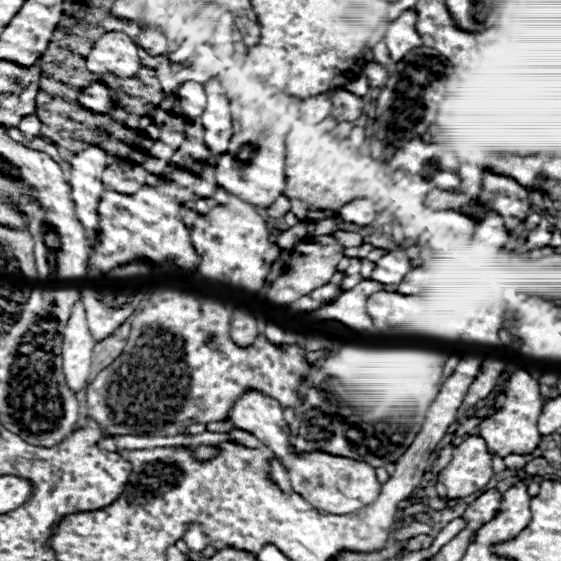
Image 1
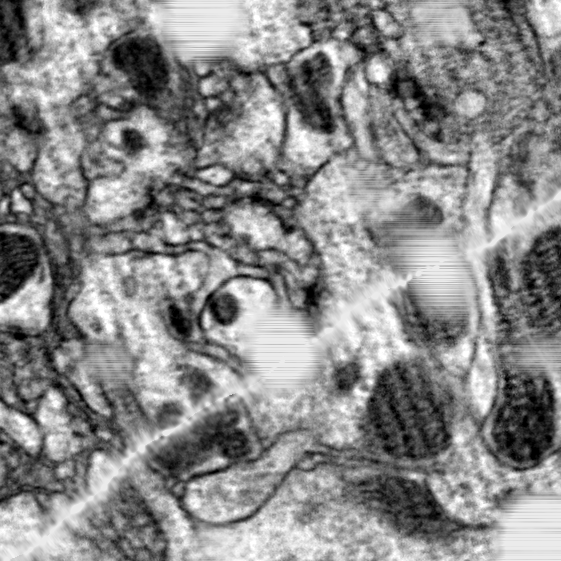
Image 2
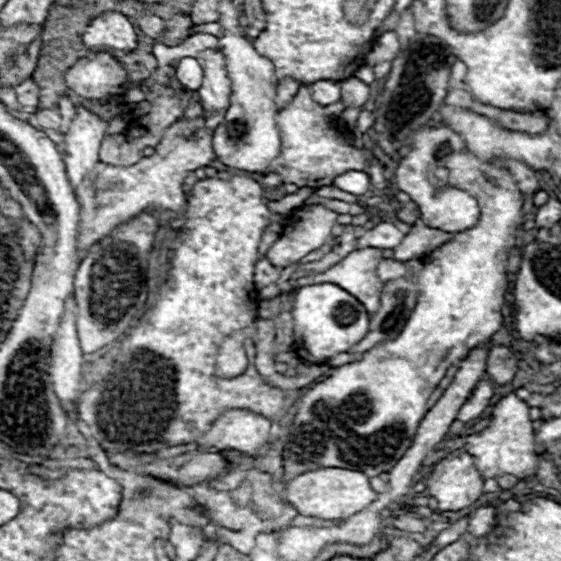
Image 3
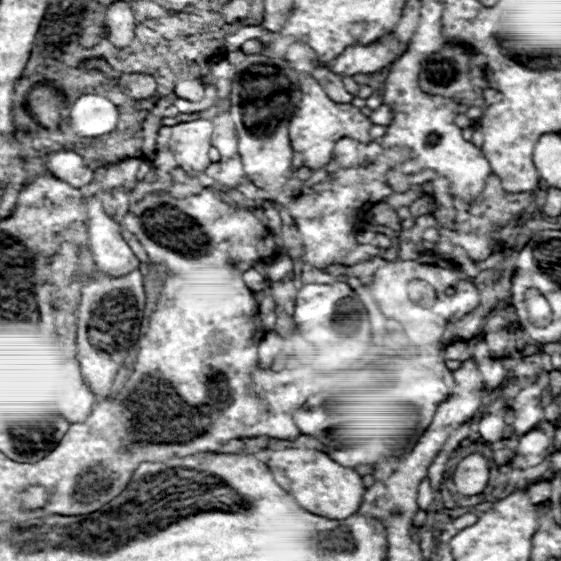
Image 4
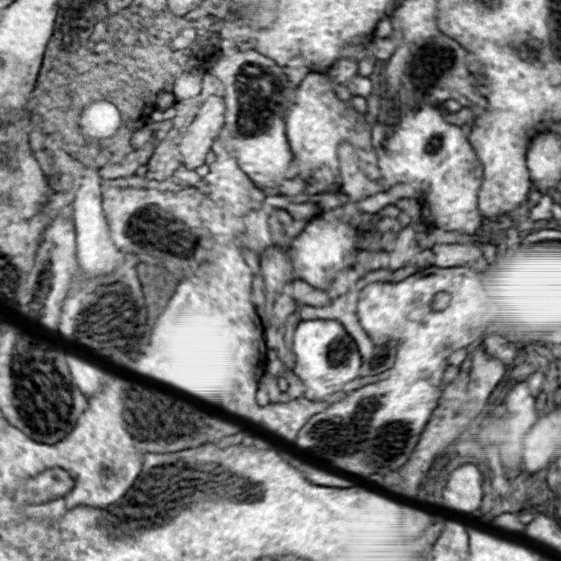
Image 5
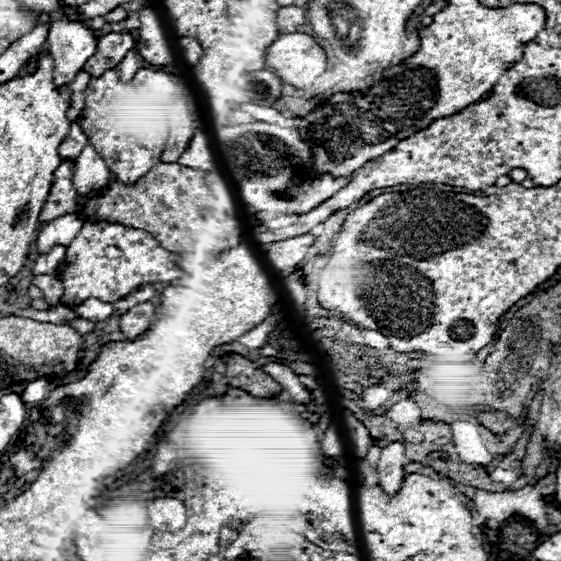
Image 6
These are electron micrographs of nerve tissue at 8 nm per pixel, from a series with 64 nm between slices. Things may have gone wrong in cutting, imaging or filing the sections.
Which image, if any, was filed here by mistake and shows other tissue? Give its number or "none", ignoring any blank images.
6

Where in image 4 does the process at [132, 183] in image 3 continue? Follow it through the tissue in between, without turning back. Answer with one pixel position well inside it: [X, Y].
[202, 239]

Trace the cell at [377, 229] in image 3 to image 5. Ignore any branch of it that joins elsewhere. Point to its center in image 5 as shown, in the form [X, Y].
[406, 252]

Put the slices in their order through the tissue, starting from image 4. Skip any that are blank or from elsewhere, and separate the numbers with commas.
4, 5, 2, 1, 3

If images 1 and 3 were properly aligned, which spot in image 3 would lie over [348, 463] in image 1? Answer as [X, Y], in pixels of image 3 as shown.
[341, 472]

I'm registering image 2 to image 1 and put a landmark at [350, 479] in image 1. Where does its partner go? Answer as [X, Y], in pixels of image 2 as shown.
[208, 493]

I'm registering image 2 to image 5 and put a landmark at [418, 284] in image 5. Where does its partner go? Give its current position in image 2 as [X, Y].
[149, 263]

